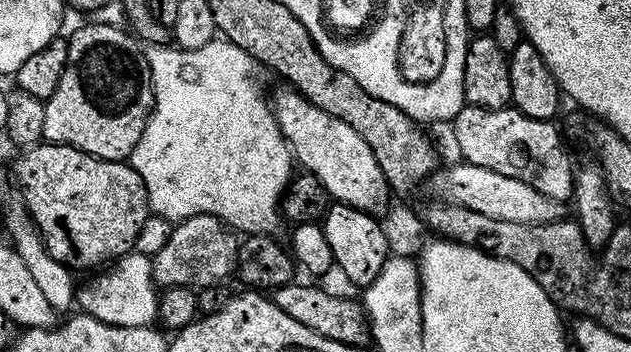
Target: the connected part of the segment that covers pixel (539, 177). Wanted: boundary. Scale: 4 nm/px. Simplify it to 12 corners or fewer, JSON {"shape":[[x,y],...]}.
{"shape":[[467,104],[465,164],[566,203],[576,165],[554,121]]}

